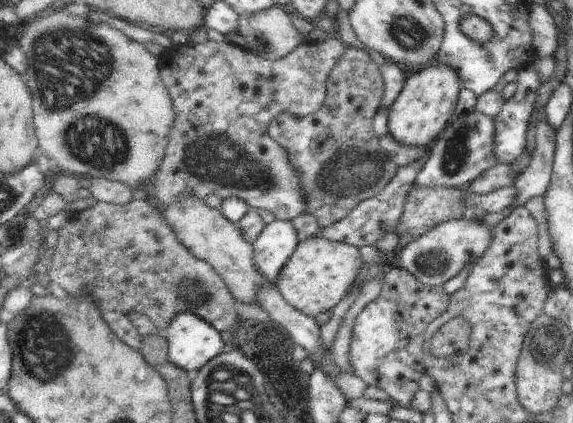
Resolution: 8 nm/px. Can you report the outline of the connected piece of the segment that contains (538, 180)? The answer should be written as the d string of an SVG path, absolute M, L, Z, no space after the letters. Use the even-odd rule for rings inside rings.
M545 107L538 109L539 119L535 131L535 151L529 166L523 170L514 184L516 200L499 213L488 213L482 218L493 229L513 208L525 207L532 198L544 197L553 172L557 131L548 124Z

